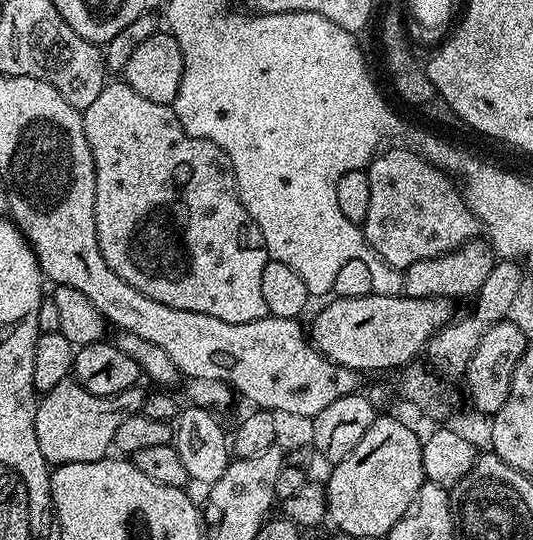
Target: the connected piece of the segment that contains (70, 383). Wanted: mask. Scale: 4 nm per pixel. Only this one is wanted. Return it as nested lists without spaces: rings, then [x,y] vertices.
[[[69,377],[58,381],[54,389],[43,392],[42,398],[36,405],[36,420],[34,429],[38,437],[38,449],[42,449],[42,457],[50,465],[59,465],[61,463],[89,463],[105,458],[109,454],[112,442],[114,441],[114,429],[126,421],[126,417],[143,412],[145,388],[137,385],[126,389],[117,395],[95,395],[82,385],[77,383],[75,378]]]

